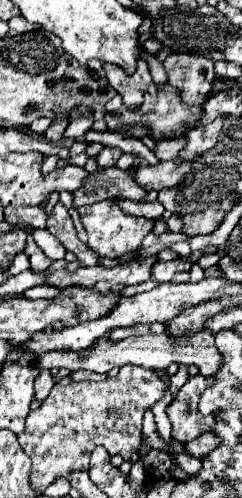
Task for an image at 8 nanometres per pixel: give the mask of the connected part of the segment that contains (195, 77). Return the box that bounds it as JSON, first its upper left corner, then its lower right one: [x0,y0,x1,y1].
[165,54,213,106]

